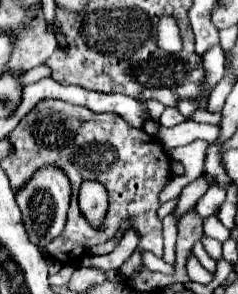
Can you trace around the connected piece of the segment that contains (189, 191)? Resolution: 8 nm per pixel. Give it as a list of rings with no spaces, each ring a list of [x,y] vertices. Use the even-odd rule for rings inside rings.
[[[202,173],[198,179],[188,183],[180,193],[180,201],[178,201],[176,209],[174,209],[174,217],[180,219],[184,215],[184,211],[192,209],[198,203],[198,199],[208,191],[210,185],[214,185],[214,179],[208,173]]]

